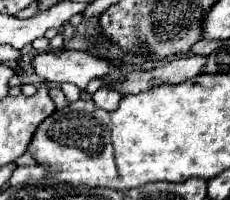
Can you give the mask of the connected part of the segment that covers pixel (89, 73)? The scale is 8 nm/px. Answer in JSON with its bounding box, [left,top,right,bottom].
[32,48,114,88]

